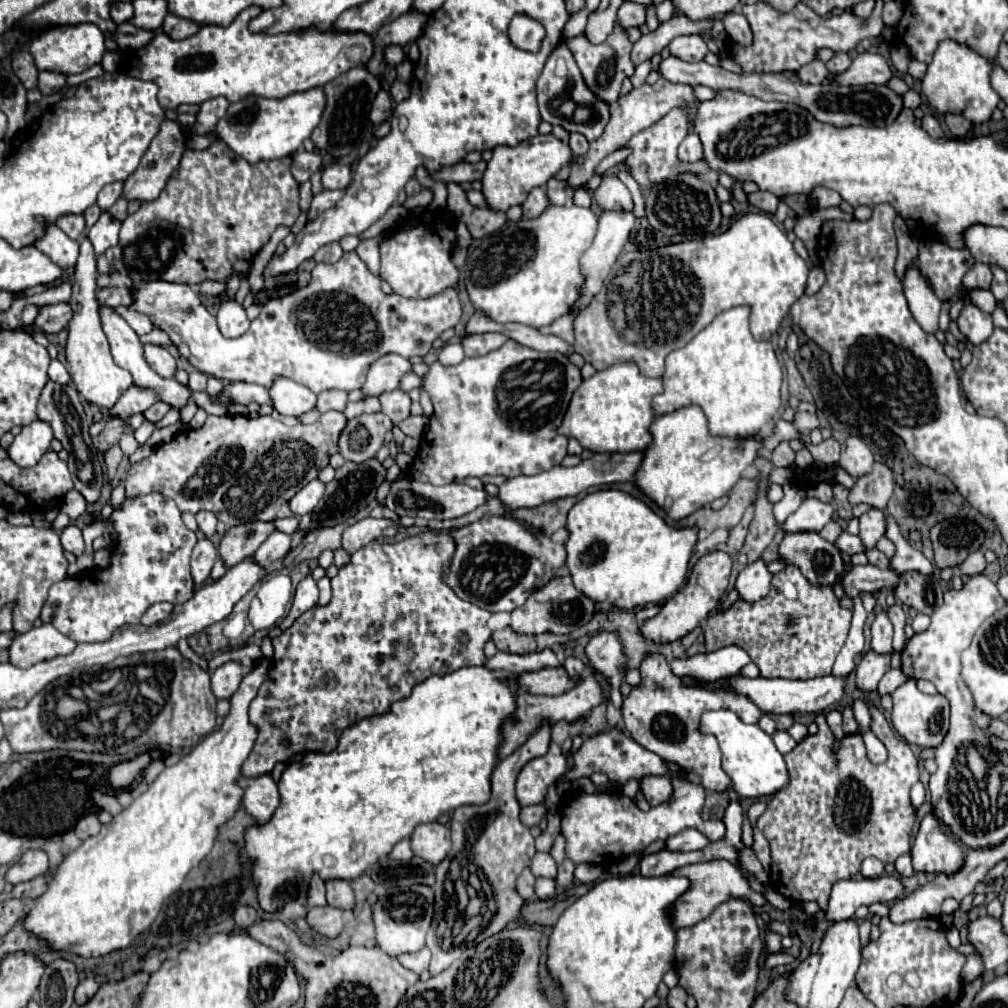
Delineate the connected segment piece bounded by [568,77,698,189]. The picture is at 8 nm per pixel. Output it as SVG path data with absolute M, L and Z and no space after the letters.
M660 77L654 85L642 85L638 89L632 89L628 95L620 97L618 101L614 101L610 105L610 123L606 125L602 137L598 137L596 141L590 143L590 149L588 153L584 153L582 157L578 157L578 161L572 165L572 171L570 171L570 177L568 177L568 185L578 189L578 187L584 187L590 177L594 175L594 169L598 167L598 163L612 151L620 149L622 145L626 145L632 135L636 135L638 131L654 125L658 119L662 119L670 109L678 107L678 105L688 105L690 107L690 117L696 115L696 105L698 105L698 99L694 97L692 93L692 87L690 85L676 85L676 83L670 83L670 81L664 81L664 77Z

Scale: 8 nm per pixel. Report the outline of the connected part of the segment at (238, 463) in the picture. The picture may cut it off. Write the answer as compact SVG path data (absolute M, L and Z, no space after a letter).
M328 411L328 413L322 413L320 419L312 425L294 425L294 427L286 427L284 423L272 419L270 415L266 417L246 417L246 415L224 415L224 417L216 417L216 415L208 415L204 427L200 429L184 429L180 431L172 441L160 445L150 457L142 459L140 463L134 463L128 473L126 473L126 497L136 497L136 495L148 495L150 491L158 491L170 499L176 501L178 509L180 511L190 511L190 513L196 513L200 509L206 509L206 511L212 511L220 521L224 521L228 527L234 527L234 525L240 525L240 523L252 523L252 521L274 521L278 517L290 517L290 509L288 509L288 501L312 479L318 477L320 469L324 469L328 465L328 457L338 453L338 439L340 439L340 433L344 431L344 425L348 423L346 415L340 413L340 411Z

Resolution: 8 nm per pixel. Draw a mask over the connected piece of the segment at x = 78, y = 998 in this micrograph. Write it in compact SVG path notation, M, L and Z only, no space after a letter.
M86 977L86 979L82 979L80 983L78 983L78 987L76 987L76 993L74 993L74 1001L78 1003L78 1005L84 1005L96 991L98 991L98 983L94 981L94 979L90 979L90 977Z

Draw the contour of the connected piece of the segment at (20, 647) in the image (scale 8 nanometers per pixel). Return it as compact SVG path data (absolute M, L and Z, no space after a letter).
M44 623L40 627L32 627L30 631L16 635L10 645L10 663L26 669L38 661L68 655L76 649L76 645L78 643L72 641L68 635L62 635L58 629Z

